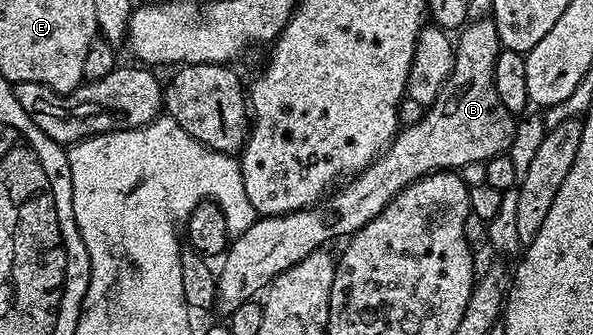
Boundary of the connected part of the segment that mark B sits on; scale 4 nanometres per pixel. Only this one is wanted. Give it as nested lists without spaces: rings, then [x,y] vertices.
[[[487,16],[480,21],[469,21],[459,34],[460,39],[457,37],[454,42],[456,47],[454,68],[446,84],[441,88],[439,96],[432,101],[431,106],[427,107],[423,118],[405,125],[397,133],[391,146],[381,157],[343,185],[346,187],[342,190],[337,189],[329,193],[327,197],[316,205],[308,207],[307,210],[257,217],[256,222],[250,224],[250,228],[246,228],[246,232],[235,235],[229,241],[228,248],[224,251],[222,261],[219,263],[221,266],[218,266],[216,292],[219,309],[230,312],[238,308],[238,304],[253,301],[259,290],[260,293],[267,291],[276,275],[286,272],[286,268],[298,264],[298,260],[310,256],[310,252],[328,244],[324,242],[332,242],[335,238],[344,240],[356,234],[363,226],[370,224],[370,220],[374,220],[374,216],[378,216],[378,212],[382,212],[382,208],[386,208],[386,204],[390,204],[390,200],[394,200],[394,196],[401,194],[410,183],[425,178],[428,174],[437,174],[439,170],[460,172],[463,171],[463,166],[479,167],[494,156],[509,153],[513,149],[511,146],[516,138],[517,119],[508,111],[506,104],[502,104],[494,88],[494,64],[502,49],[496,24],[491,17]]]

